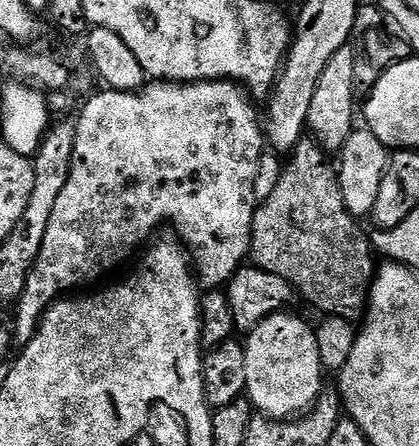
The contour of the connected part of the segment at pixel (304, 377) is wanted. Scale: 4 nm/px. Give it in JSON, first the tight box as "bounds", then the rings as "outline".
{"bounds":[245,311,325,420],"outline":[[[290,311],[265,318],[245,336],[246,397],[256,413],[272,420],[298,418],[315,407],[325,387],[325,369],[317,350],[314,327]]]}

